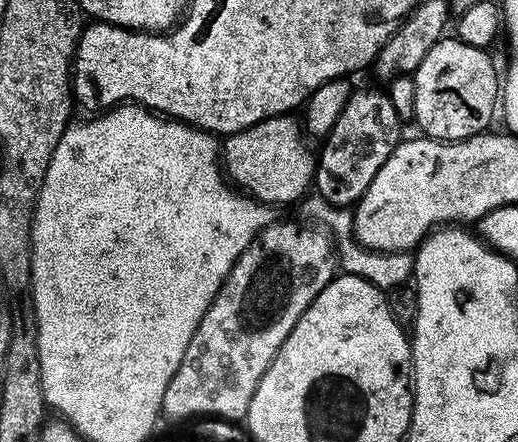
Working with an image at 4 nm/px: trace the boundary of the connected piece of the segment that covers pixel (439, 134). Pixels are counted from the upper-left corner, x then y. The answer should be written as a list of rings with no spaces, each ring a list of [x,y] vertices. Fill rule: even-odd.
[[[443,38],[424,54],[424,62],[412,73],[416,82],[416,102],[414,103],[415,125],[422,127],[421,135],[432,140],[467,140],[480,136],[491,127],[494,112],[500,108],[500,72],[494,69],[494,60],[485,48],[468,46],[457,38]]]

